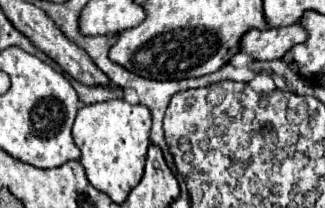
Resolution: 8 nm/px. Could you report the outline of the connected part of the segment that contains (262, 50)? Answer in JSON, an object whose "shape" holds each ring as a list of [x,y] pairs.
{"shape":[[[290,24],[282,28],[248,30],[240,40],[240,52],[250,54],[252,60],[278,60],[292,46],[304,42],[308,36],[300,24]]]}

